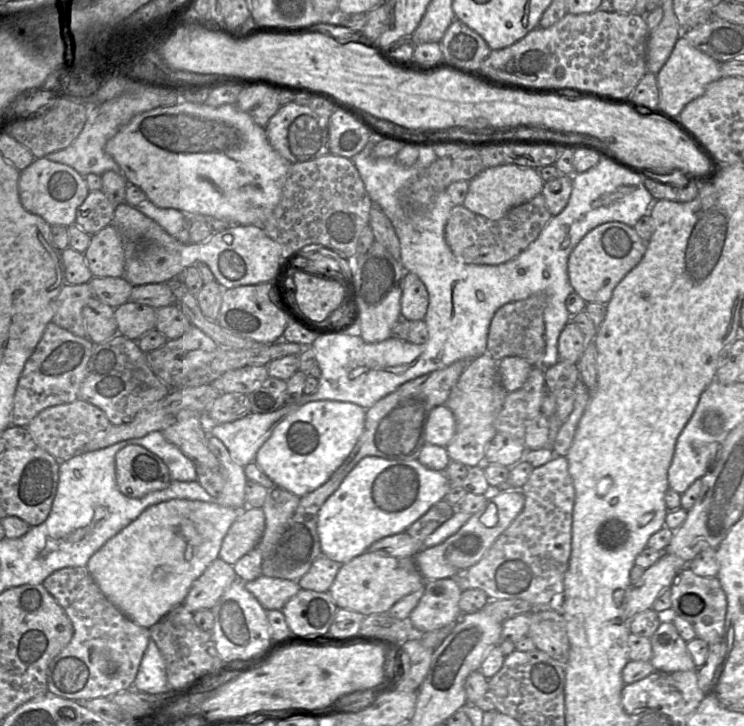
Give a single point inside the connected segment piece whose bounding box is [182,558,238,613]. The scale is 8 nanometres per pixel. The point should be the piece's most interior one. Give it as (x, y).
(205, 592)

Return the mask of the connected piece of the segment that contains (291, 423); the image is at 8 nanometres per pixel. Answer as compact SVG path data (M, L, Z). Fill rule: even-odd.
M308 402L274 427L254 463L276 487L303 497L327 482L347 459L364 430L365 415L366 409L350 402Z

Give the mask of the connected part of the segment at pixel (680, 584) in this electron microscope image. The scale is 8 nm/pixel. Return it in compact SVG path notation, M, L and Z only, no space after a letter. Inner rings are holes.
M685 567L674 577L669 589L672 604L670 613L677 614L688 621L693 627L696 637L707 644L725 641L727 599L716 576L699 576Z

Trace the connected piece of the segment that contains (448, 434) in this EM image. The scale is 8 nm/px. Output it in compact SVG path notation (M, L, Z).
M439 405L429 414L425 443L446 447L456 434L456 420L446 405Z

